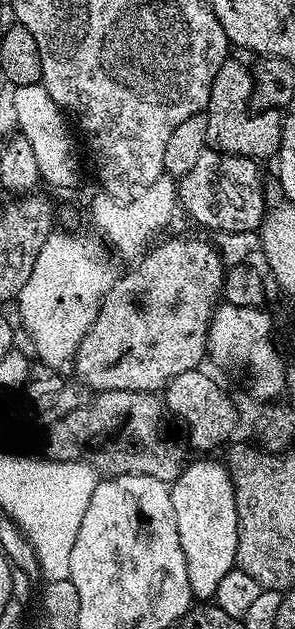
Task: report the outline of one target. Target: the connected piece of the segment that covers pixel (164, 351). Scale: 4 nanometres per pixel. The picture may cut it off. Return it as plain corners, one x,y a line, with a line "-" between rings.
170,236
148,247
120,280
110,281
97,318
73,357
74,379
84,389
92,388
95,394
109,390
158,393
177,374
199,368
208,355
207,331
223,296
223,258
212,241

